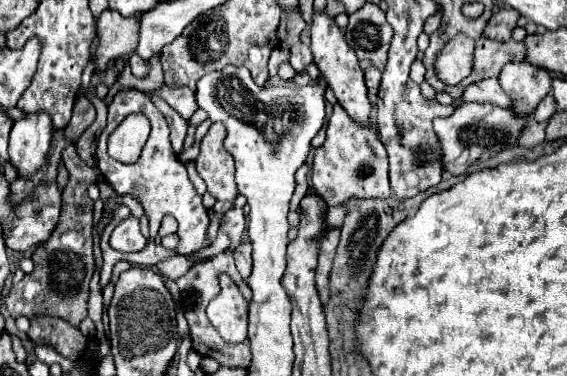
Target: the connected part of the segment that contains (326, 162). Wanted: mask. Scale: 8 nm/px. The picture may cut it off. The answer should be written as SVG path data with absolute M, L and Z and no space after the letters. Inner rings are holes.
M336 103L326 127L326 141L314 151L312 183L316 193L320 193L326 203L342 205L350 197L390 197L388 183L388 155L378 139L376 129L366 129L346 115L346 111Z

